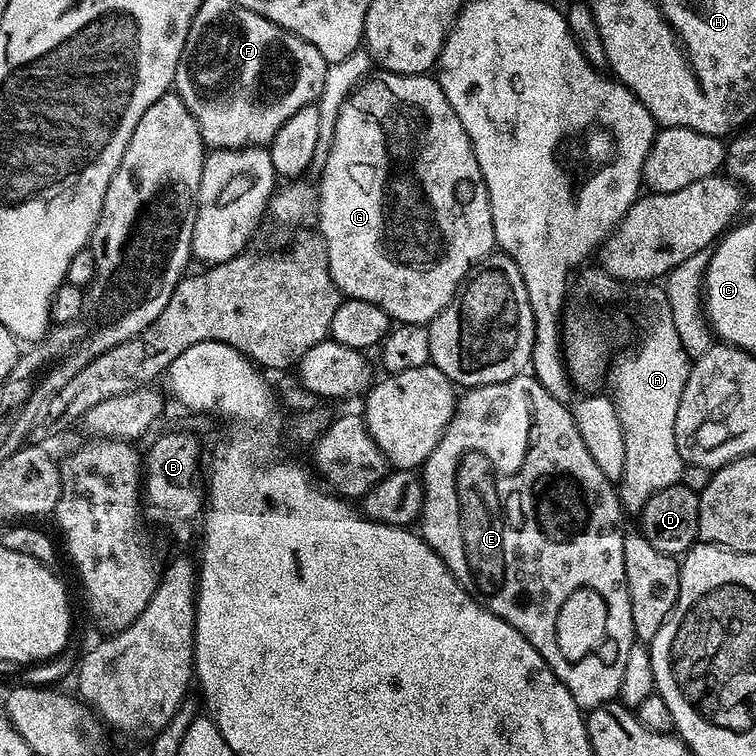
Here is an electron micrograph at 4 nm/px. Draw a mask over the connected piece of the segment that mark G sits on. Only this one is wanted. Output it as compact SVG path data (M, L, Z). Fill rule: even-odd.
M381 71L380 76L369 75L360 81L349 92L346 102L342 102L342 110L338 110L338 118L334 122L334 138L328 151L324 167L319 169L318 207L315 219L320 219L318 231L326 246L326 258L330 266L330 278L334 278L334 286L349 300L374 302L393 320L402 324L429 325L435 316L456 297L456 291L464 283L464 277L486 256L491 256L496 248L494 238L494 222L490 214L490 198L486 190L486 182L482 178L482 170L478 170L478 158L474 158L472 140L466 134L458 114L454 114L454 106L446 102L446 94L442 94L442 86L435 75L407 76Z

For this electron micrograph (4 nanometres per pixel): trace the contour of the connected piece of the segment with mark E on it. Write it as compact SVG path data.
M521 374L501 384L469 388L457 399L456 413L450 418L438 446L452 450L448 452L446 464L454 464L458 468L456 476L462 500L460 520L464 520L464 538L458 538L458 546L454 546L454 550L440 550L438 558L446 562L450 574L454 574L454 578L482 607L498 614L498 618L510 622L510 626L514 626L514 630L518 630L518 634L522 634L522 638L526 638L526 642L530 642L530 646L534 646L534 650L542 654L552 673L563 682L566 690L570 690L574 702L581 710L591 710L613 703L620 695L626 654L630 654L630 646L634 643L634 622L630 618L630 594L626 586L626 566L622 554L626 528L625 525L620 525L622 509L617 489L606 475L598 470L597 463L586 450L575 426L572 408L558 402L558 398L552 397L531 374Z

